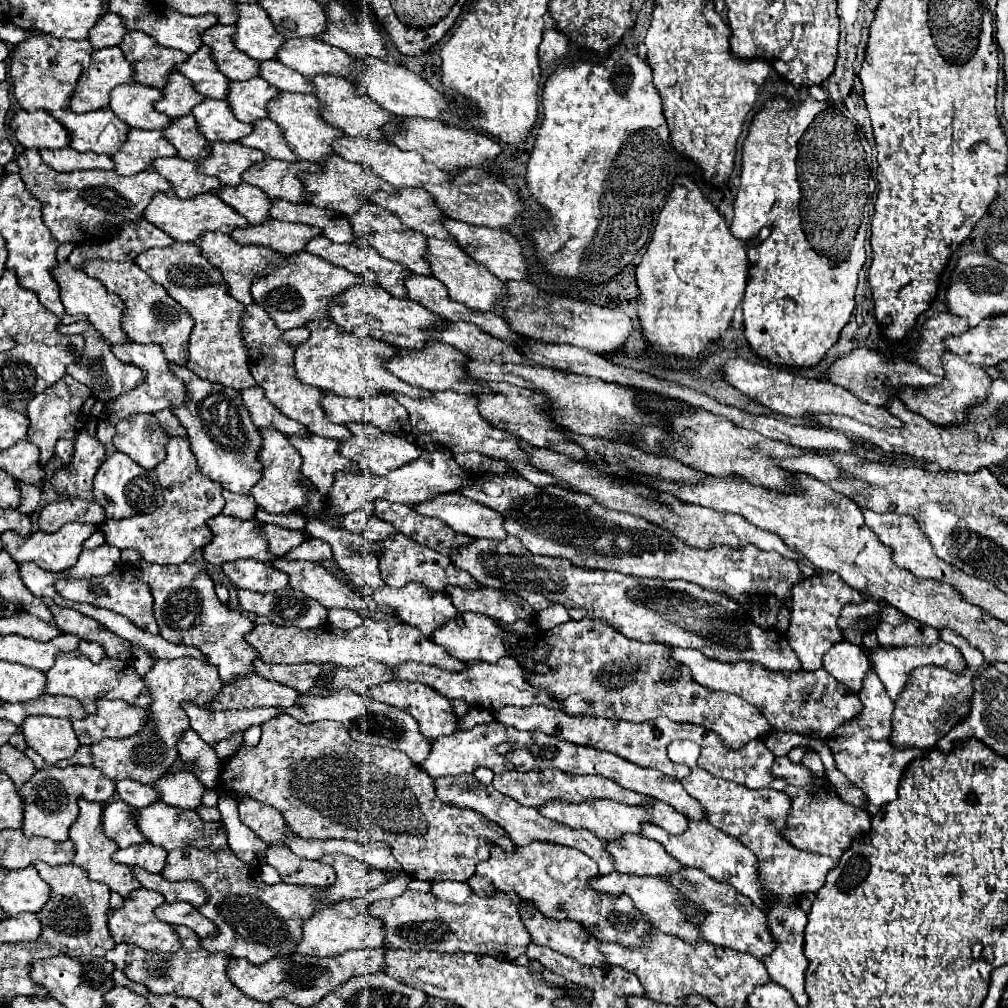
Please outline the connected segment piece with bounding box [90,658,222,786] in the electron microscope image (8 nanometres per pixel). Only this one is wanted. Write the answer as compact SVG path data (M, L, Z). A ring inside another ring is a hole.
M178 658L178 660L156 660L154 668L146 674L144 684L148 686L154 702L150 706L152 724L144 726L142 732L134 738L120 738L120 740L102 740L98 744L92 744L92 764L102 770L112 780L124 780L130 778L140 784L154 786L160 776L164 776L170 766L178 758L176 744L180 742L180 736L190 728L188 716L182 708L182 702L198 704L200 708L210 708L210 702L214 696L222 690L222 682L218 678L216 666L196 660L196 658ZM146 734L146 738L140 738Z

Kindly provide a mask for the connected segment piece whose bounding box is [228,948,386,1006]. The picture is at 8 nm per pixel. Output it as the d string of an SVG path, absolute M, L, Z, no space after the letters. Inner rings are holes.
M382 948L366 950L348 950L334 958L316 958L294 954L290 958L274 958L264 966L252 966L244 958L232 958L228 966L230 980L248 996L258 1002L272 1002L276 998L286 998L298 1006L314 1006L336 986L348 982L352 976L376 974L384 970L384 952Z

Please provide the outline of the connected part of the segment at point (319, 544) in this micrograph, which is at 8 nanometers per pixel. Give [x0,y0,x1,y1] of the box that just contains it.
[284,538,332,562]

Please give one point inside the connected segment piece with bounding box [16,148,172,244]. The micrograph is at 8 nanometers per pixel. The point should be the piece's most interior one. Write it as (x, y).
(80, 207)

